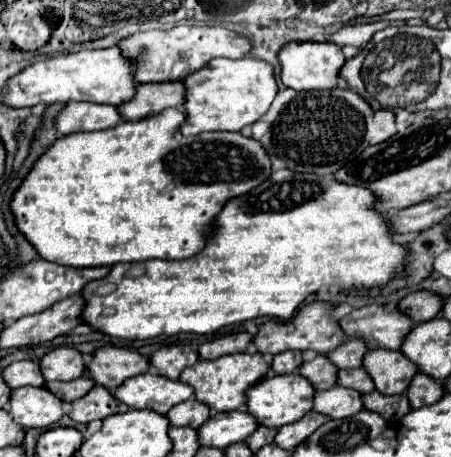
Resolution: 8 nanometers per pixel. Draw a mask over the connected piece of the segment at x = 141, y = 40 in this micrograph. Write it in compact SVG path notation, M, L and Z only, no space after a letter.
M178 25L172 29L150 29L138 31L122 41L118 41L122 55L132 61L134 81L140 83L164 83L164 81L182 81L188 73L202 69L214 57L238 59L250 51L248 39L224 27L206 27L206 25Z

